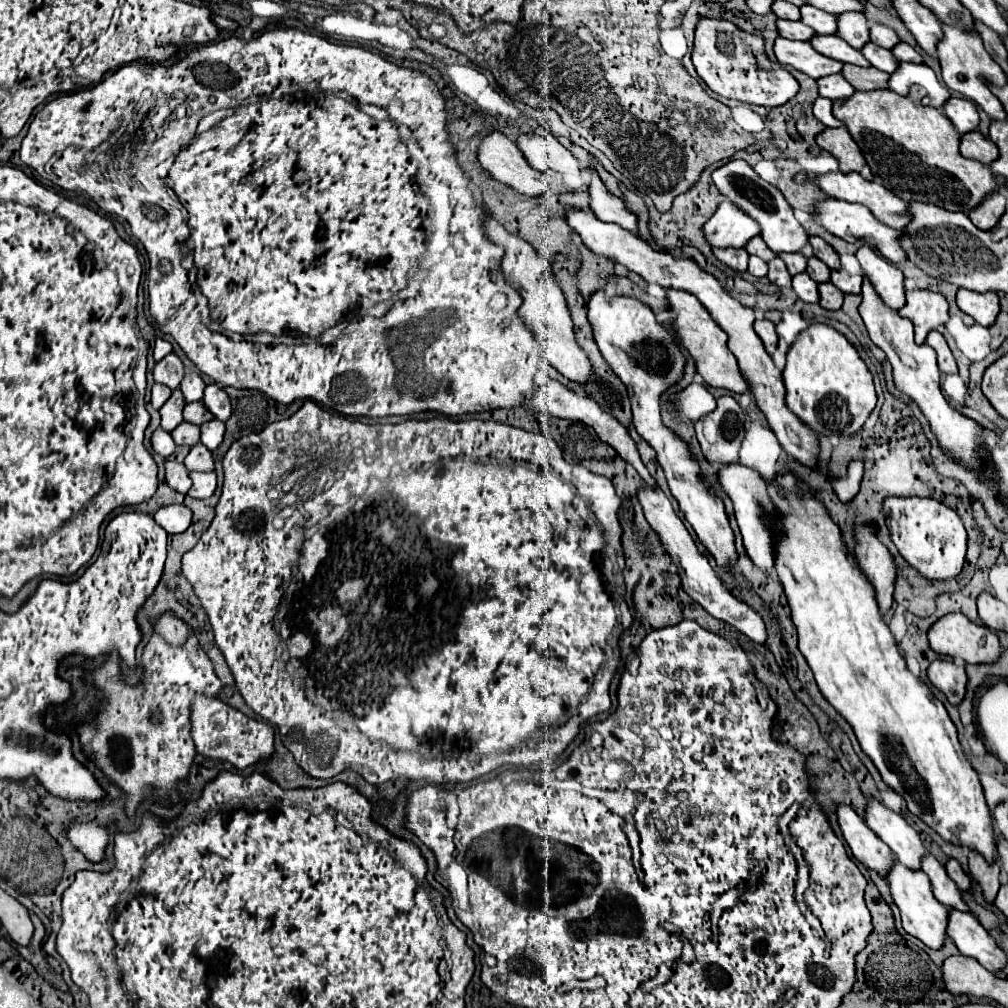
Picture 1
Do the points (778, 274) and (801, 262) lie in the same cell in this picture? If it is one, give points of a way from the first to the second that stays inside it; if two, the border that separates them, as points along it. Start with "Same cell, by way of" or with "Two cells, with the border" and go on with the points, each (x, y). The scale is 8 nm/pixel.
Two cells, with the border (778, 255), (785, 262), (785, 265), (787, 266), (787, 271), (789, 271), (789, 273), (792, 276)

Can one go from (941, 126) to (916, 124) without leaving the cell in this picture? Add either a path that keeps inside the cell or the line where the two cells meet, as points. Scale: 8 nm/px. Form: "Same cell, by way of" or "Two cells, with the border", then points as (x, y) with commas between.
Same cell, by way of (926, 132)

